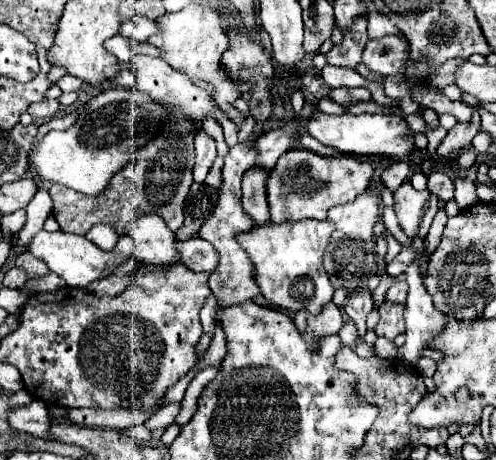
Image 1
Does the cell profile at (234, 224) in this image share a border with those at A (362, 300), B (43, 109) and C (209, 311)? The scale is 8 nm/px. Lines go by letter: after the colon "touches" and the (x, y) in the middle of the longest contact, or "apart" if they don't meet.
A: apart
B: apart
C: touches (216, 300)

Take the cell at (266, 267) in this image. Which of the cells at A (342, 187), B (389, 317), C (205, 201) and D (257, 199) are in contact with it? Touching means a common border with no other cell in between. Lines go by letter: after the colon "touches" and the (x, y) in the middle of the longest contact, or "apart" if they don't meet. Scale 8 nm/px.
A: touches (297, 220)
B: apart
C: apart
D: touches (262, 223)

